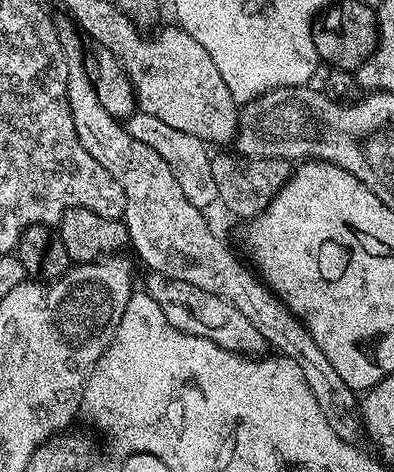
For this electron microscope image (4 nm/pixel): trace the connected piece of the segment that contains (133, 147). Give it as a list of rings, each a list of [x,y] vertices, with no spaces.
[[[68,18],[59,19],[56,22],[56,30],[59,32],[59,43],[62,46],[64,59],[67,60],[67,102],[70,104],[71,119],[74,120],[74,132],[78,132],[78,140],[82,140],[82,148],[118,180],[118,184],[124,193],[124,213],[122,221],[128,229],[128,241],[131,249],[136,249],[136,254],[149,267],[151,273],[161,274],[174,280],[182,280],[186,284],[194,284],[194,288],[202,288],[202,292],[210,292],[238,308],[254,328],[264,337],[265,343],[272,346],[277,355],[294,360],[298,368],[302,368],[302,376],[306,376],[306,384],[310,392],[314,392],[314,400],[318,400],[318,408],[322,408],[322,416],[326,416],[326,424],[334,428],[334,432],[343,442],[349,444],[359,443],[359,438],[365,437],[364,420],[360,417],[358,409],[357,391],[351,390],[338,376],[338,371],[330,365],[330,360],[322,356],[322,348],[314,344],[314,336],[310,336],[307,328],[297,320],[289,310],[284,307],[284,303],[269,290],[255,273],[248,272],[249,267],[242,266],[224,247],[224,242],[216,238],[210,223],[204,219],[205,211],[201,207],[195,206],[182,193],[182,188],[178,188],[178,180],[174,180],[174,174],[170,172],[170,166],[154,148],[142,144],[142,140],[134,140],[128,135],[125,123],[119,117],[111,115],[106,108],[100,104],[93,85],[93,77],[88,71],[88,66],[83,62],[84,50],[82,48],[83,37],[75,23]]]

